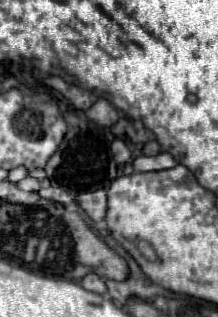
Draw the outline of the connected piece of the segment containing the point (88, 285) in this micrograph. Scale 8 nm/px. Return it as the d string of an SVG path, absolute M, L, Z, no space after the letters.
M87 274L83 280L81 280L81 286L89 292L97 292L97 294L105 294L107 292L107 286L105 286L105 280L99 278L97 274Z

